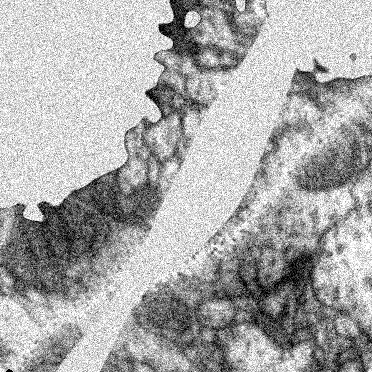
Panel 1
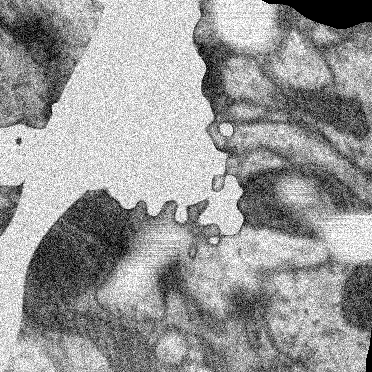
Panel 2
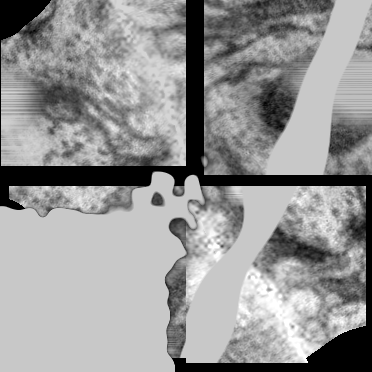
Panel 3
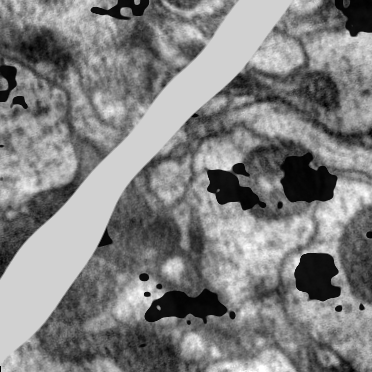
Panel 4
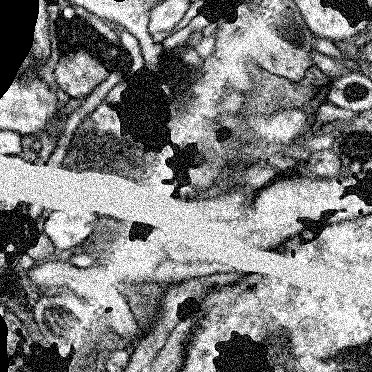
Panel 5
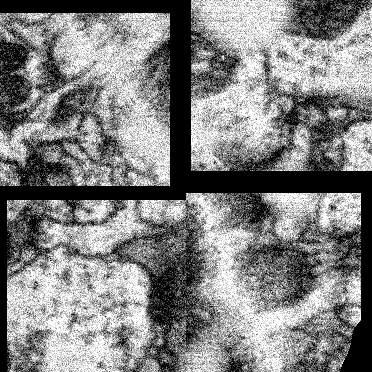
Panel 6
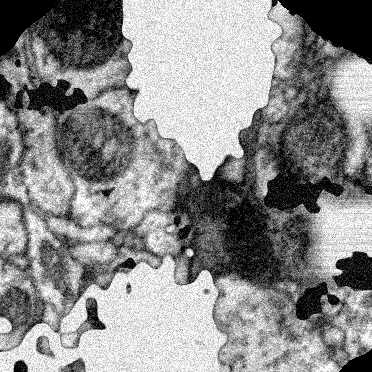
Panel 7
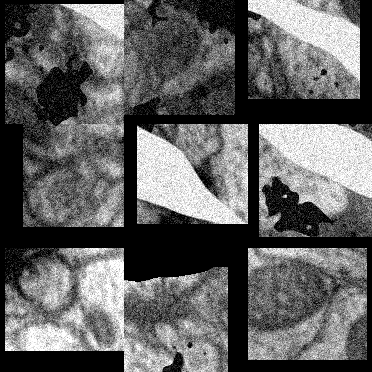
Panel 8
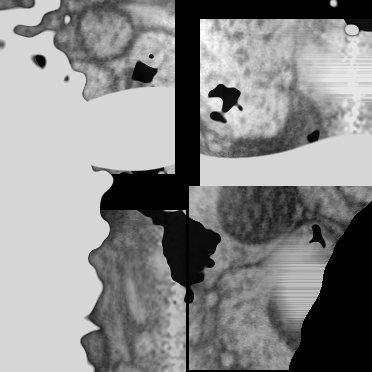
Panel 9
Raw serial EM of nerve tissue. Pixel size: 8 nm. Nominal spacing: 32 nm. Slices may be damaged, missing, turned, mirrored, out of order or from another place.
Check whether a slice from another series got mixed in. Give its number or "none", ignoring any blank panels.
5

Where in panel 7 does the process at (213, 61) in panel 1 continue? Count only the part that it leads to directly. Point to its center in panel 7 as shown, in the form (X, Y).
(88, 252)

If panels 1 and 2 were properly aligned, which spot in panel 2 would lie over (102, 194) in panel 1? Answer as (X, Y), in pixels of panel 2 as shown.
(108, 227)

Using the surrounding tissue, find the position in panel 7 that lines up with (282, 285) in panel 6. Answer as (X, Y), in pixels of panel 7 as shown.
(325, 136)

